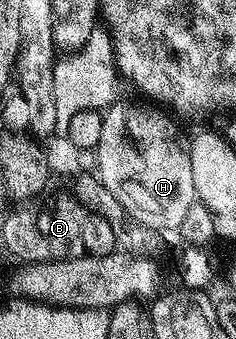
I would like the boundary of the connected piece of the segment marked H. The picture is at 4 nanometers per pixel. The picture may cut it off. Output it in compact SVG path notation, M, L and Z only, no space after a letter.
M118 99L102 113L104 128L96 150L96 176L120 199L132 220L157 231L177 230L184 225L184 215L196 200L189 148L165 108L138 101Z

